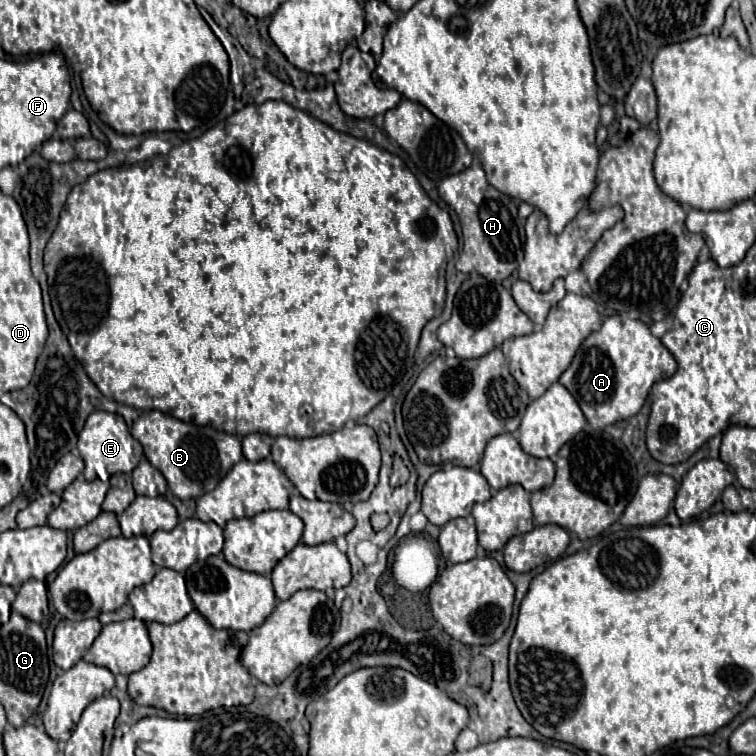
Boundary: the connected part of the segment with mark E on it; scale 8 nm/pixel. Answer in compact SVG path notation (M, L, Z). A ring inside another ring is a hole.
M103 410L89 414L89 420L85 422L85 428L79 434L79 444L77 446L79 446L81 458L85 460L85 472L78 478L101 480L101 482L109 484L109 487L109 479L113 474L131 472L143 457L143 447L129 434L125 420L119 414L111 414L111 412L103 412Z

